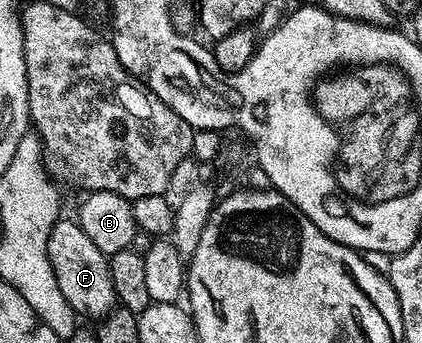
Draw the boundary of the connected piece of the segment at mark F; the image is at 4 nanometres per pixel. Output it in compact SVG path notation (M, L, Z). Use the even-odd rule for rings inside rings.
M59 217L48 238L48 258L56 272L56 280L60 284L60 292L64 292L64 300L72 304L74 313L83 319L101 320L109 316L119 305L116 288L112 282L110 259L88 240L81 226L73 217Z

